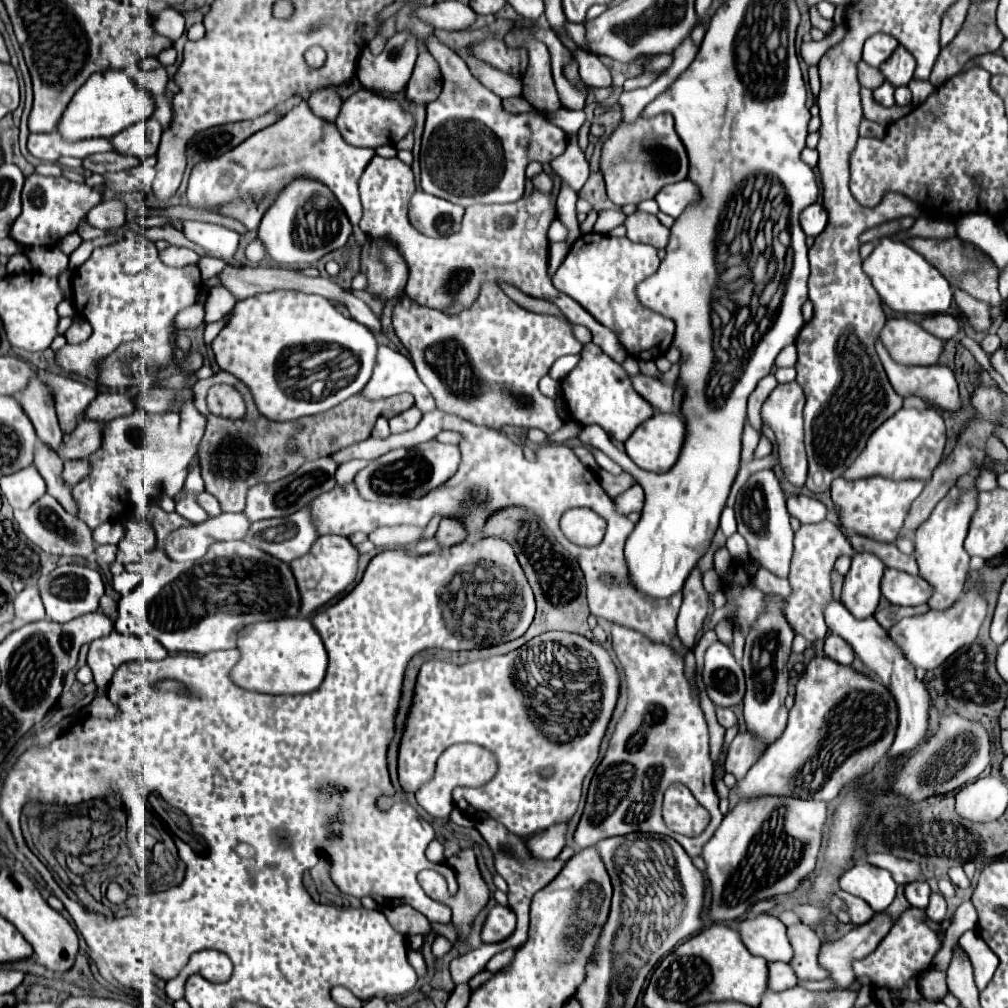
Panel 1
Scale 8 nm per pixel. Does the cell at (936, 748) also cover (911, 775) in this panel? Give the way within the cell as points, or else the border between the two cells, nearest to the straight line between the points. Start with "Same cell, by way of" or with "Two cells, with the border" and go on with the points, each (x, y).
Same cell, by way of (922, 760)

